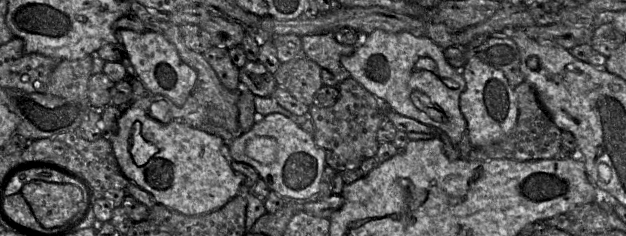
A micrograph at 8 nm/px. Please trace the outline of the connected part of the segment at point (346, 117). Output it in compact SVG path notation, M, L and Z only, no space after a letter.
M352 77L338 85L338 101L330 107L309 107L309 116L314 124L313 138L325 152L327 166L337 172L356 170L368 158L375 157L379 147L378 128L385 117L382 102L361 86Z

